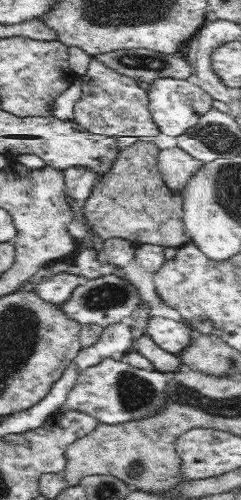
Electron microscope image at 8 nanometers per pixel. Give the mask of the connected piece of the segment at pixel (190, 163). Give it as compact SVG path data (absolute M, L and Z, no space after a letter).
M179 145L160 150L157 164L166 186L173 192L182 193L189 180L201 169L204 162L187 154Z

